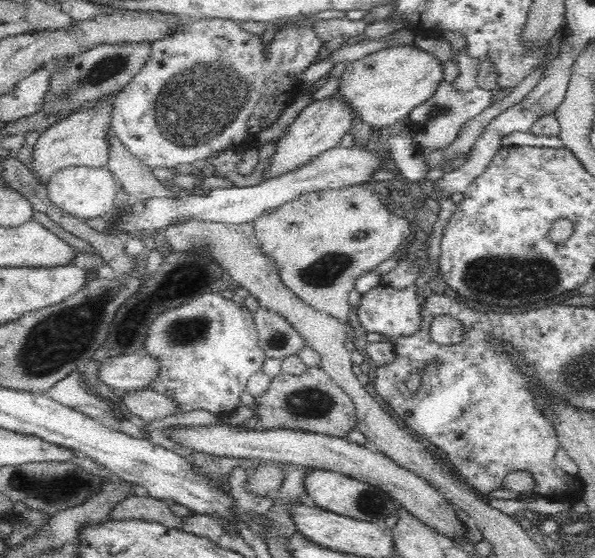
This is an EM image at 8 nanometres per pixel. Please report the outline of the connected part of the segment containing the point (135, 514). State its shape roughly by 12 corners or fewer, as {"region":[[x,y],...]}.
{"region":[[128,497],[108,520],[143,520],[182,529],[164,500]]}

